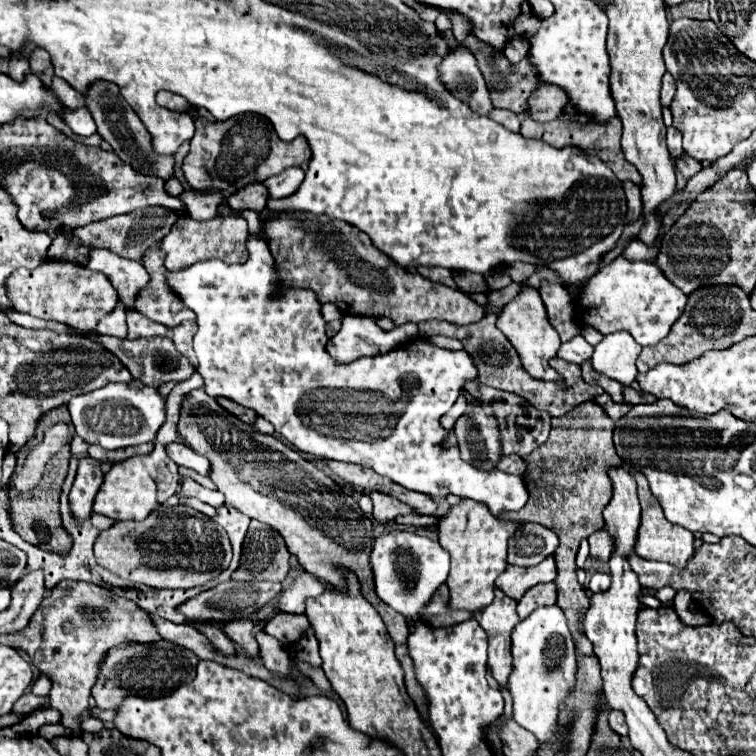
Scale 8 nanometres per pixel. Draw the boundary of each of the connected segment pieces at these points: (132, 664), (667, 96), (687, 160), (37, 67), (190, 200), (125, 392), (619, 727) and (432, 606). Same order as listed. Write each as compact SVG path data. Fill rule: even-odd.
M157 640L155 644L121 644L111 648L105 658L99 662L99 676L95 686L91 688L91 696L97 702L97 708L109 710L117 708L125 696L141 696L141 698L161 698L169 696L175 688L181 684L189 684L193 678L183 676L195 676L195 666L199 658L167 640Z
M665 72L663 88L661 88L661 104L669 106L673 100L673 94L675 94L675 80L673 80L673 76L669 76L669 72Z
M687 154L675 158L673 162L675 162L675 168L683 174L685 180L689 180L691 176L695 176L695 174L701 170L701 162L697 162L695 158L691 158L691 156L687 156Z
M33 50L33 54L29 56L29 64L31 64L31 72L45 72L47 68L51 68L51 58L45 50Z
M185 190L179 200L185 204L187 218L193 220L209 220L217 216L217 206L223 202L221 192L197 192Z
M107 384L89 394L75 396L67 408L77 436L81 436L87 444L99 444L107 450L151 442L165 422L165 398L159 396L157 388L149 386L133 390L127 384Z
M611 710L611 712L609 712L609 726L611 726L617 734L627 736L627 724L625 724L625 716L623 716L621 712L617 712L617 710Z
M443 584L433 594L431 602L421 612L421 616L431 626L453 626L453 624L459 624L459 622L465 622L465 620L473 618L473 614L467 612L467 610L449 608L449 588L447 588L447 584Z

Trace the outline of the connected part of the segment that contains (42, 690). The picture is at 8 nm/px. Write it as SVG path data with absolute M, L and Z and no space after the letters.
M41 674L41 676L35 680L35 684L31 686L31 692L37 694L37 696L47 696L47 694L49 694L49 688L51 688L51 680Z

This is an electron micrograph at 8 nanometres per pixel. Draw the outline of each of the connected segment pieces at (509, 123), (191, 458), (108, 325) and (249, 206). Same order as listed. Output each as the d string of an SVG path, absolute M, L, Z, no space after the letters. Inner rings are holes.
M493 110L491 114L489 114L489 118L493 118L495 122L499 122L499 124L503 124L507 130L511 130L511 132L519 132L519 128L521 128L521 122L519 122L519 116L515 114L515 112L505 112L505 110Z
M171 442L165 446L167 452L169 452L169 458L179 464L179 466L185 466L185 468L191 468L195 472L199 472L201 476L207 476L209 474L209 462L205 456L199 456L195 454L191 448L187 448L183 442Z
M117 304L117 308L107 314L95 328L99 334L107 334L107 336L117 336L117 338L125 338L127 336L127 324L125 324L125 306Z
M261 182L247 184L245 188L237 190L227 198L227 204L231 210L255 210L261 212L265 208L265 202L269 198L269 192Z

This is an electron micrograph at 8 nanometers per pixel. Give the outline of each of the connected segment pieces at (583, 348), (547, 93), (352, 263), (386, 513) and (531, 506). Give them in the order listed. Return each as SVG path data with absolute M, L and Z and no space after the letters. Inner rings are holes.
M575 336L573 340L561 344L557 356L565 362L573 362L573 364L581 364L583 360L591 358L593 354L593 346L583 338L583 336Z
M541 84L537 92L533 92L529 98L531 118L537 122L555 120L561 114L567 100L569 96L563 88L557 88L555 84Z
M283 212L273 220L269 218L265 236L271 242L283 284L293 288L313 288L323 304L335 302L343 314L373 318L387 316L395 326L423 320L471 324L485 316L485 308L469 294L393 266L385 254L371 244L367 234L341 220L305 212Z
M371 492L371 498L373 498L373 518L381 524L391 522L397 514L411 514L413 512L413 508L409 508L401 500L397 500L393 496L385 496L381 492Z
M585 402L567 412L561 418L553 418L553 432L541 452L531 452L523 456L527 470L523 474L525 486L529 488L529 500L525 508L509 514L509 520L515 522L537 522L553 530L559 536L559 548L555 550L557 560L557 606L567 616L569 630L575 638L577 652L583 656L593 654L593 644L579 630L581 620L589 608L587 594L577 580L575 556L579 550L581 538L603 528L603 508L613 496L613 482L609 480L609 468L623 466L623 460L617 456L613 446L613 428L615 422L605 416L605 410L597 402Z

